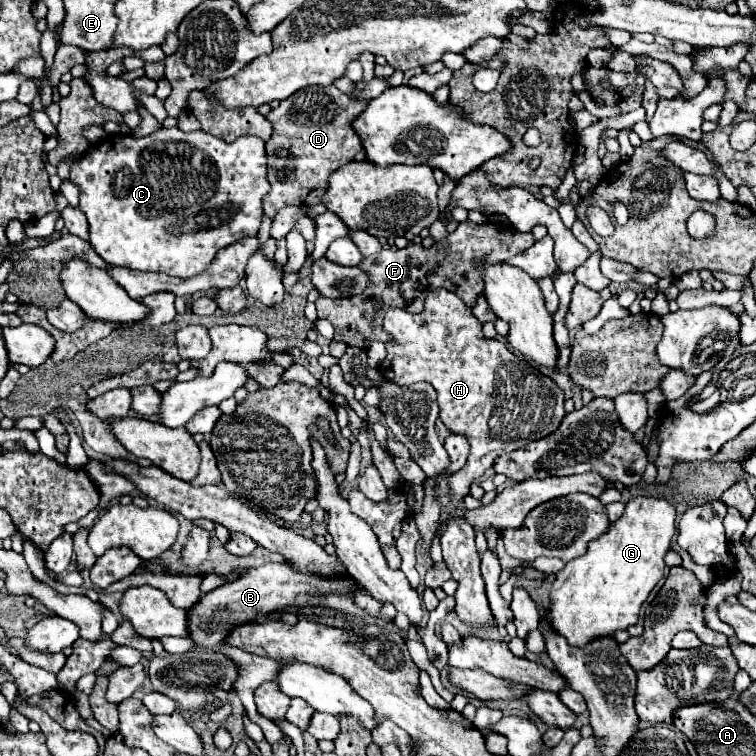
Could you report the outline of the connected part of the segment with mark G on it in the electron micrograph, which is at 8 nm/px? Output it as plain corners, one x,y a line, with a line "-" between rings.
636,496
626,504
624,516
612,524
610,532
598,540
588,544
586,556
578,556
570,560
564,570
556,574
556,580
550,588
550,606
548,606
548,620
556,634
564,636
570,646
584,648
592,640
602,636
614,636
618,630
626,630
638,624
640,608
646,602
650,590
660,582
664,576
664,554
670,548
670,540
676,532
676,510
662,498
650,496

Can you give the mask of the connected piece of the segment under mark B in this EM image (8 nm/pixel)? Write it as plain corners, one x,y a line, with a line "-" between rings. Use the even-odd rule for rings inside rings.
262,564
254,570
244,572
230,584
222,584
216,590
202,594
200,600
188,610
188,632
194,648
214,648
224,636
238,624
266,620
268,614
280,612
286,606
328,606
358,614
360,610
350,602
350,582
318,582
310,574
298,574
290,570
290,564

